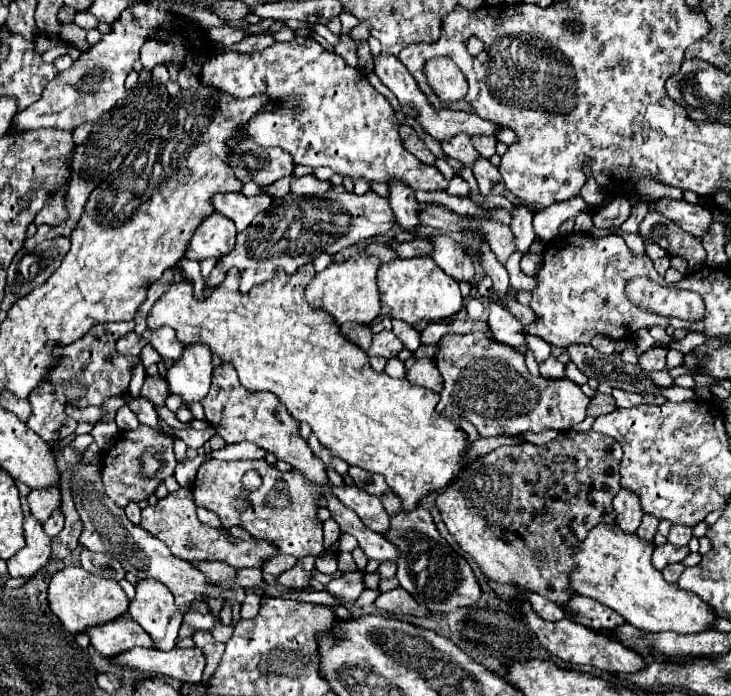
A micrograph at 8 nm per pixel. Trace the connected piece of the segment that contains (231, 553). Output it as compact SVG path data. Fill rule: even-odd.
M178 489L178 491L170 493L168 497L160 499L154 507L142 509L140 525L148 533L158 537L162 543L166 543L166 547L172 551L172 555L176 555L180 559L188 559L188 561L224 561L224 563L234 565L236 569L242 569L242 567L260 567L260 563L266 557L274 555L274 547L270 547L270 543L266 543L266 541L258 541L258 539L240 541L234 547L218 529L204 525L196 515L196 507L194 507L190 489Z

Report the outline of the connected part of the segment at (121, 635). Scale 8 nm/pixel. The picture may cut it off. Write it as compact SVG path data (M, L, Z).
M118 617L110 623L88 627L84 631L90 637L90 645L102 653L104 657L114 657L122 651L128 651L132 647L152 647L150 635L138 627L136 621Z

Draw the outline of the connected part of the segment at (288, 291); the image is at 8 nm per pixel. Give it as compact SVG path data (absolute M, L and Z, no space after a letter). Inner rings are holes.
M312 263L302 265L294 275L278 273L272 279L272 289L258 289L242 293L238 271L228 271L226 279L208 297L196 299L194 285L188 279L172 283L148 313L148 327L172 327L178 341L188 347L194 343L206 343L212 355L218 355L222 363L236 367L240 383L250 391L270 391L278 395L280 403L288 409L292 419L304 421L312 427L318 441L336 457L358 465L370 473L382 473L390 489L402 499L404 511L412 511L418 501L430 491L444 489L462 471L462 451L468 445L466 433L456 423L438 417L434 411L438 393L410 385L406 379L392 379L386 373L376 373L366 353L354 347L348 339L342 339L340 327L324 315L324 311L312 311L304 299L304 287L314 279Z

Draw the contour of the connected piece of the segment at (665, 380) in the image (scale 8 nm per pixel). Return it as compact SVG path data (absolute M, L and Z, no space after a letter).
M642 369L642 373L644 373L650 381L654 381L656 385L662 385L662 387L670 387L670 385L674 385L674 383L672 383L674 379L668 375L668 371L666 371L666 369L656 371L656 373L652 373L652 371L648 373L648 371L644 371L644 369Z

